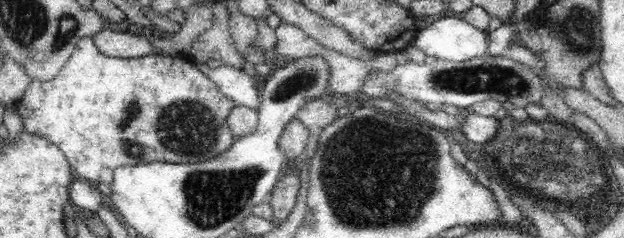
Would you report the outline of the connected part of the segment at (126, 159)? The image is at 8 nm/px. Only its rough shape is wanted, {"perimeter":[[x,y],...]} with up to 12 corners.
{"perimeter":[[76,42],[25,133],[74,178],[232,148],[237,104],[188,55]]}

